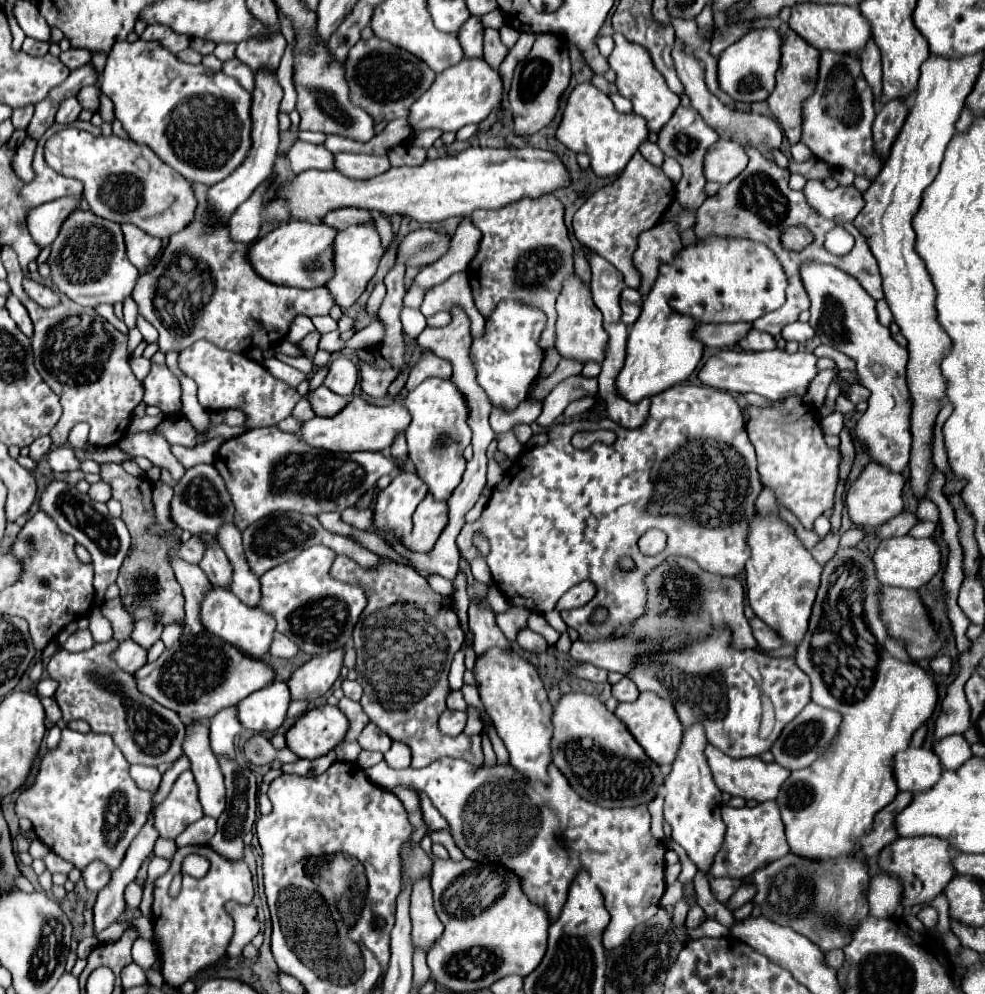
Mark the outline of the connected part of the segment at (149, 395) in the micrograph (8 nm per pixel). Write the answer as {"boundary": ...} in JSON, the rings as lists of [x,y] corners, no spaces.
{"boundary":[[[151,365],[149,375],[143,379],[143,403],[159,407],[165,415],[181,415],[181,391],[177,379],[167,367]]]}

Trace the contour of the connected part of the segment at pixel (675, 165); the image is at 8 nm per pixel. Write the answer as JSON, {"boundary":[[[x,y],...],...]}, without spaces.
{"boundary":[[[666,157],[662,165],[662,170],[665,175],[674,183],[677,184],[682,177],[682,169],[679,163],[671,158]]]}

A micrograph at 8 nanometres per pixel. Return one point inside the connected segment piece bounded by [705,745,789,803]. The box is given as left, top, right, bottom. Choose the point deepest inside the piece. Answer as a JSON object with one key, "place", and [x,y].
{"place":[750,778]}

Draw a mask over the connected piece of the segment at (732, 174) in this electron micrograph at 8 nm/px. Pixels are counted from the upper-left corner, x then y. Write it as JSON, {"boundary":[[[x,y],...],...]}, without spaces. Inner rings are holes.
{"boundary":[[[719,139],[705,155],[705,177],[707,181],[727,185],[747,167],[747,163],[747,151],[737,141]]]}

